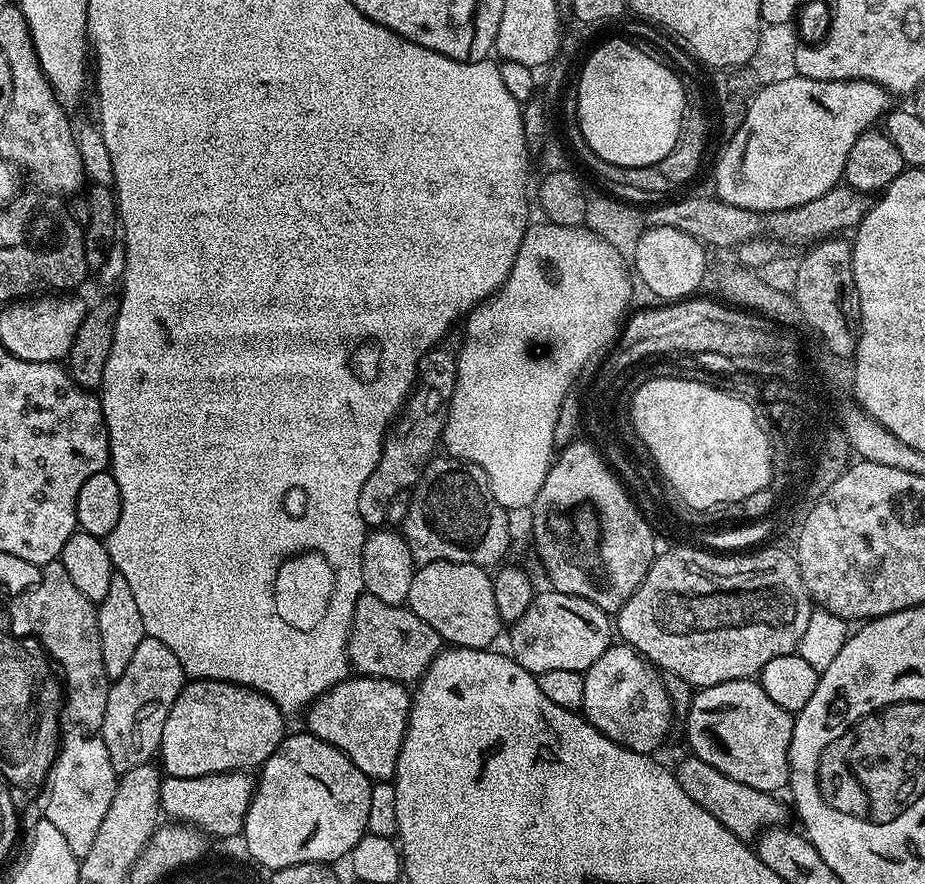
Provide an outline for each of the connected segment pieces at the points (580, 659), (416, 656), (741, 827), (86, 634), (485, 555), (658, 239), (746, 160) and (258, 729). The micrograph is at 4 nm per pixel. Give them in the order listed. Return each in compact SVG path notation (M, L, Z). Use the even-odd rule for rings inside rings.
M555 590L537 591L530 610L511 625L511 655L527 672L539 674L546 670L574 670L585 673L614 640L614 624L587 596L571 596Z
M367 594L360 596L356 603L356 609L354 610L354 618L352 619L352 629L348 632L348 659L351 667L355 669L361 676L373 676L374 678L382 678L383 680L395 680L397 684L403 684L405 686L419 681L420 677L424 675L424 671L432 665L434 658L440 655L442 651L442 641L438 633L434 630L434 626L426 626L426 622L422 622L422 618L418 618L418 614L414 614L412 609L407 606L391 605L387 602L382 602L381 599Z
M691 754L685 755L686 758L680 765L675 765L674 771L678 786L690 794L702 810L710 810L726 830L745 842L751 841L760 835L765 828L780 826L785 823L784 808L776 801L777 797L770 792L754 790L754 786L742 786L742 782L734 782L734 778L726 778L722 770L714 770L710 762L702 762L702 758Z
M52 560L50 563L43 565L40 569L40 580L34 585L29 592L23 592L15 601L16 616L14 612L14 620L25 628L25 633L31 634L35 639L39 640L40 645L44 647L45 652L58 665L59 671L62 673L62 712L65 717L68 716L73 720L75 727L80 730L99 730L104 724L106 718L106 702L108 701L108 690L110 681L106 674L106 666L102 666L102 638L100 637L100 627L98 626L98 618L96 617L97 605L90 598L86 598L86 594L81 594L78 586L74 586L74 582L70 579L70 574L66 574L66 566L62 566L59 560Z
M447 454L433 455L410 493L402 535L417 565L462 562L488 570L505 559L512 540L508 529L510 512L494 498L482 466Z
M654 225L643 229L630 255L635 275L636 272L640 275L641 285L653 292L657 301L675 302L699 293L696 291L699 290L700 283L704 280L704 271L708 268L708 256L704 251L705 245L690 234L675 229L674 226Z
M795 75L788 80L763 85L757 91L744 122L733 138L725 143L726 148L716 164L714 192L720 200L748 211L777 212L805 205L837 186L843 179L846 160L854 142L873 125L870 123L877 123L893 107L894 98L878 86L868 88L868 96L864 96L864 100L856 96L856 104L864 104L864 108L848 108L848 100L828 108L828 104L816 104L816 100L820 100L816 92L824 92L824 100L828 100L828 88L824 88L824 84L821 79Z
M192 680L185 683L166 718L166 726L162 726L158 760L167 775L178 778L256 770L268 761L270 754L274 754L276 747L284 741L284 720L285 713L265 692L255 692L253 688L221 680Z

